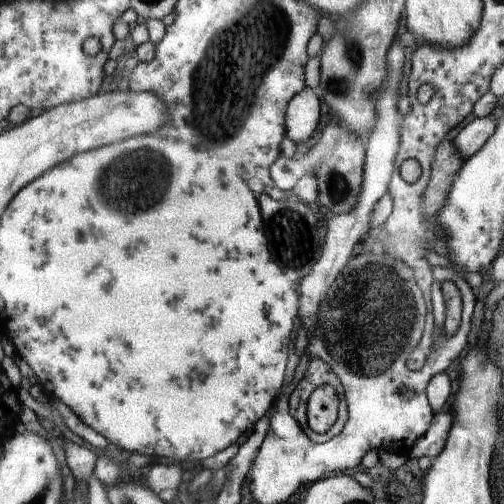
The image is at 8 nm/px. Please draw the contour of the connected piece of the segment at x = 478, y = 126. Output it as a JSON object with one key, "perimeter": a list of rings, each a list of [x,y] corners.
{"perimeter":[[[495,116],[474,118],[458,132],[454,138],[454,146],[463,160],[478,152],[490,140],[496,130],[496,121]]]}

